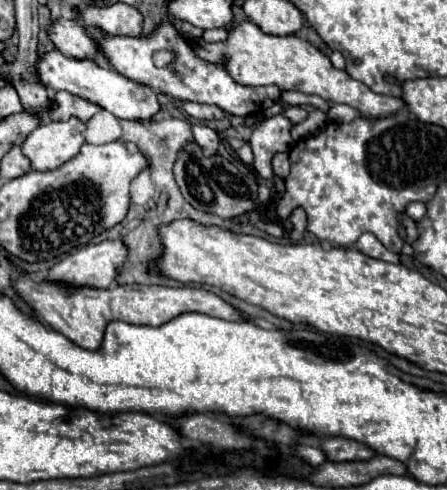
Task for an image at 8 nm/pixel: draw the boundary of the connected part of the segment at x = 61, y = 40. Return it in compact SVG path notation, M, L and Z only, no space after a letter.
M59 18L55 24L51 24L49 36L55 42L55 48L69 58L97 60L97 56L101 54L95 38L85 32L85 28L77 20Z

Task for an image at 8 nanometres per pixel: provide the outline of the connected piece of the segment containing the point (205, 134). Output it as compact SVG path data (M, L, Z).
M193 124L193 138L197 140L197 144L201 144L201 148L205 148L205 152L209 152L209 156L213 156L219 148L219 134L213 128L207 128L205 124Z

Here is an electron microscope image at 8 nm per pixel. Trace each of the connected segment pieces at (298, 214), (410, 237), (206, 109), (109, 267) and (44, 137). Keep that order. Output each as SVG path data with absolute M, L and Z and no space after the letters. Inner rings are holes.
M296 208L291 216L290 221L293 224L293 229L290 233L290 240L292 242L300 241L303 238L303 234L307 226L307 216L303 209Z
M403 212L403 214L399 215L399 221L407 232L407 242L412 244L418 238L416 223L411 218L409 218L406 212Z
M183 102L183 110L195 120L221 120L225 116L221 108L209 104L197 104L197 102Z
M103 240L99 244L87 244L79 250L75 250L73 254L65 256L59 264L55 264L47 276L47 280L53 280L53 282L63 282L63 284L75 284L75 286L93 286L93 288L109 288L125 260L127 260L127 254L129 254L129 248L123 240Z
M77 118L67 122L47 122L35 128L25 144L23 152L31 160L33 170L53 170L73 156L79 154L79 148L85 144L83 132L85 124Z

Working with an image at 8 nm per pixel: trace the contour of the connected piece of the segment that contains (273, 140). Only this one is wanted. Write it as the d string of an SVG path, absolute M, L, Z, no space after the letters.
M283 114L273 116L273 120L263 120L255 130L253 136L249 140L253 154L255 154L255 162L253 168L257 170L257 174L265 180L273 178L273 170L271 170L271 158L277 152L289 152L291 148L291 120L287 120Z

